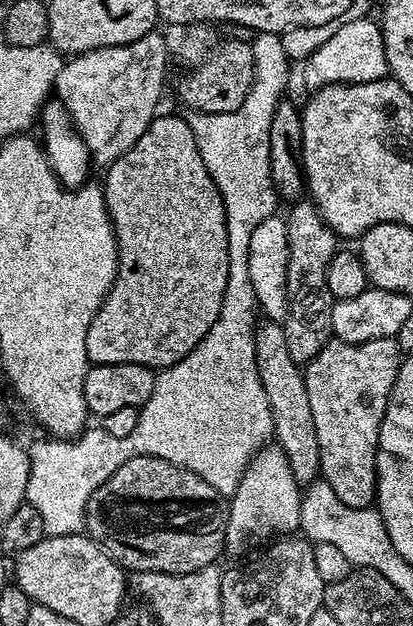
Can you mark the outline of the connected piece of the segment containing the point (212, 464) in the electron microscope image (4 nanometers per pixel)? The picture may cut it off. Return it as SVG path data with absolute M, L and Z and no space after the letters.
M256 33L251 47L253 48L253 84L249 96L245 96L245 104L237 108L237 112L221 112L220 114L200 114L191 112L186 115L189 128L193 128L193 136L197 140L197 148L201 152L201 160L205 160L205 168L215 181L221 200L225 204L225 220L229 236L229 280L225 284L225 296L221 300L219 318L205 332L205 336L189 351L180 362L172 366L162 367L156 373L153 384L153 396L139 410L137 428L129 432L129 436L118 438L109 436L101 428L84 429L83 433L70 439L60 440L48 437L48 442L35 442L29 446L29 484L27 485L26 501L37 508L41 515L44 531L52 534L77 534L84 529L87 521L87 505L97 492L97 488L125 460L138 454L157 456L161 460L169 460L169 464L177 464L205 480L205 484L213 484L217 492L230 496L238 488L247 466L255 455L272 441L271 413L269 400L265 400L265 388L261 388L261 376L257 370L255 355L255 332L257 329L257 303L253 292L253 280L249 280L249 240L261 220L272 217L276 213L277 195L273 188L273 180L269 172L269 124L273 124L273 112L284 97L287 81L291 78L291 62L287 59L287 46L278 34Z

